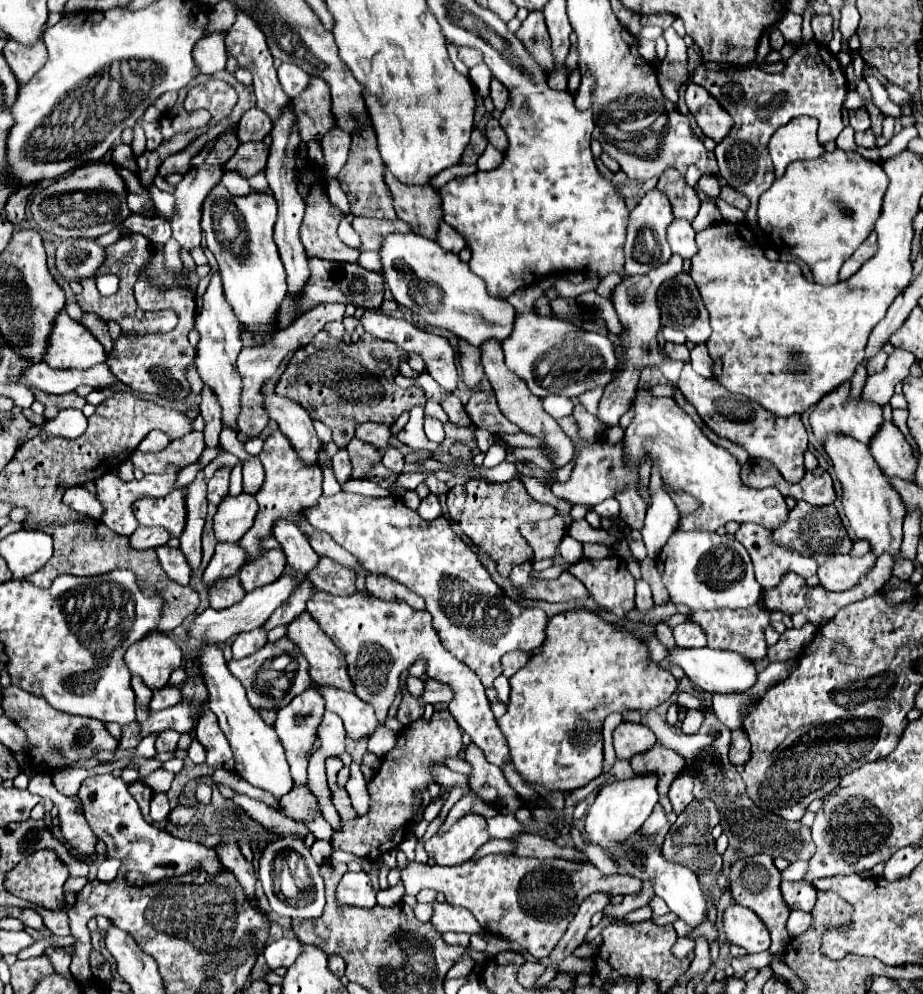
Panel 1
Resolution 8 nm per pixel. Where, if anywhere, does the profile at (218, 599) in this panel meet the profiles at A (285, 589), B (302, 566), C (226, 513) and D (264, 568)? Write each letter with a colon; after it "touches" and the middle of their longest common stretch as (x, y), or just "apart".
A: touches (228, 606)
B: apart
C: apart
D: touches (240, 584)

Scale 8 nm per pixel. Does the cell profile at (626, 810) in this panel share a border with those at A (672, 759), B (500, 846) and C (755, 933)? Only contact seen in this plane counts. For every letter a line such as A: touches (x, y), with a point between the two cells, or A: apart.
A: touches (654, 773)
B: apart
C: apart

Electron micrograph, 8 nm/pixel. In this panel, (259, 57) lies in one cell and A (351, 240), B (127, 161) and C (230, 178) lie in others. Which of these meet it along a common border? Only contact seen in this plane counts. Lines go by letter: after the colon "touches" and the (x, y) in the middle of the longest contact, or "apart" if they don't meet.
A: apart
B: apart
C: apart

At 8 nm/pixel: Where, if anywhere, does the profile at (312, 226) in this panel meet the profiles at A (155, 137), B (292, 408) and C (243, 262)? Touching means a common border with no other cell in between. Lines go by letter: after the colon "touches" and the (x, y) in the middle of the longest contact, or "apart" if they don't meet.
A: apart
B: apart
C: apart

